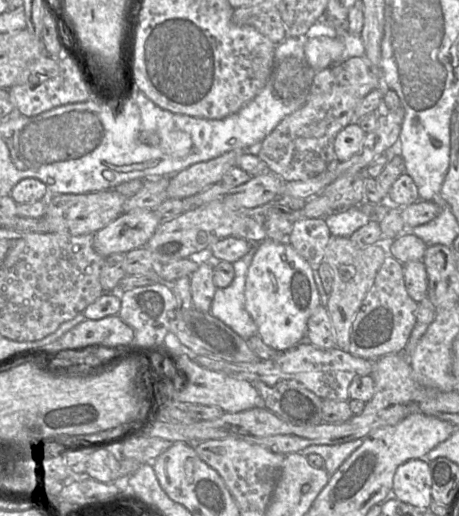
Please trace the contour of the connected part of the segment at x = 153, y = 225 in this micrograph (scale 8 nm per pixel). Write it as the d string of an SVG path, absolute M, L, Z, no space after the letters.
M154 209L122 213L94 234L93 247L103 257L114 253L126 254L145 246L161 222Z

